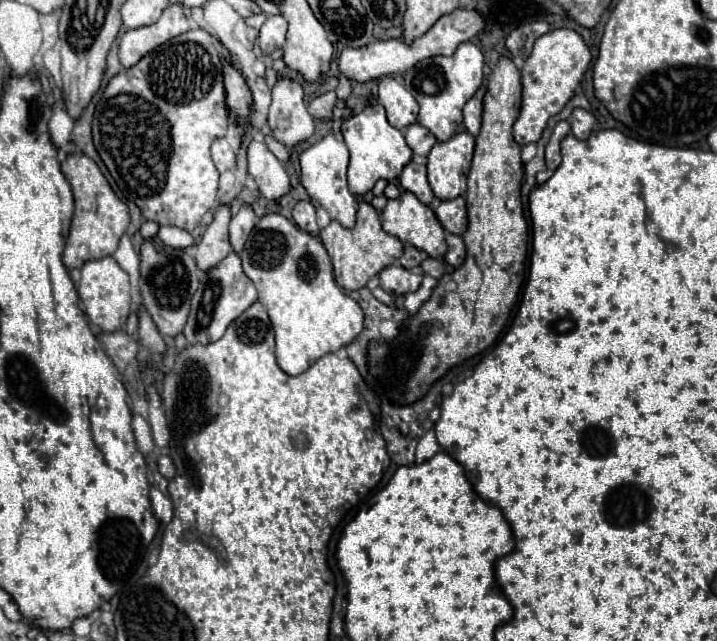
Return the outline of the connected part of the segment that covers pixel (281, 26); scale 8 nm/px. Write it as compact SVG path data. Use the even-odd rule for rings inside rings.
M273 15L261 27L259 47L263 49L263 53L269 55L285 45L285 35L287 35L287 19L283 15Z

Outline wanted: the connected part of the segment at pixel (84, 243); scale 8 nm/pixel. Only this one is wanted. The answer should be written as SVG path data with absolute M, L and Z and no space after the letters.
M69 155L61 163L61 171L71 185L75 197L75 213L71 221L71 233L65 243L63 263L67 269L81 269L91 259L101 259L113 255L121 235L127 231L129 225L129 209L125 203L117 199L107 179L101 175L101 169L95 165L93 159L85 155Z

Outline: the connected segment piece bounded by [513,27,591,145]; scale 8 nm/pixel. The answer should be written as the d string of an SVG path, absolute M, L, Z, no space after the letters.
M561 27L545 33L535 41L533 51L525 59L521 71L523 105L521 105L521 115L513 125L513 137L519 145L539 141L549 117L557 115L567 105L567 101L575 95L579 83L583 81L589 69L589 63L591 63L591 51L585 45L583 37L573 29Z

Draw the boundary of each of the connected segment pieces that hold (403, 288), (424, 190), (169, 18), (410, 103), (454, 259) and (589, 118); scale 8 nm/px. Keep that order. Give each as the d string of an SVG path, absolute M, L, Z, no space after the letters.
M391 265L391 267L385 267L381 273L381 287L387 291L387 293L393 293L393 295L405 295L405 293L413 293L421 287L421 281L423 281L423 275L419 273L413 273L413 271L407 271L405 267L401 265Z
M409 163L401 177L399 177L399 183L405 191L411 191L417 195L417 199L421 199L421 203L425 205L431 205L431 201L435 199L433 195L433 189L429 187L429 181L427 181L427 169L425 165L417 165L417 163Z
M169 5L157 23L125 31L119 41L119 61L125 69L129 69L155 47L185 31L189 31L189 23L181 5Z
M383 77L379 81L379 103L385 107L389 123L397 129L405 129L417 121L417 101L393 77Z
M447 233L445 239L447 239L447 245L449 245L445 261L449 265L453 265L453 267L459 267L463 263L463 259L465 259L465 243L463 243L463 239L459 235L451 235L451 233Z
M575 109L569 117L569 125L571 125L571 133L577 137L577 139L587 139L591 129L593 129L593 123L595 123L595 117L585 111L585 109Z

